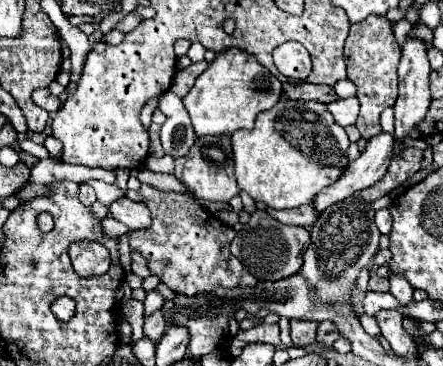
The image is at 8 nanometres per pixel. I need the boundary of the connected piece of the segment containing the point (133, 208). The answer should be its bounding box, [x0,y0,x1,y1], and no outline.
[110,197,150,229]

